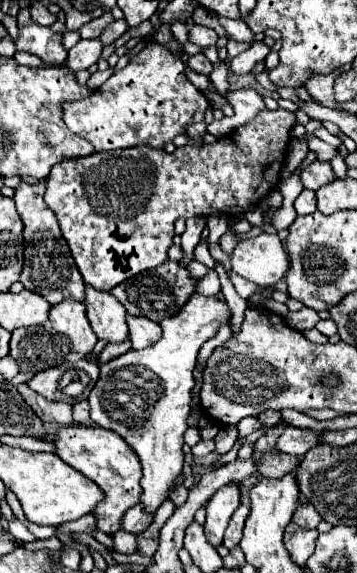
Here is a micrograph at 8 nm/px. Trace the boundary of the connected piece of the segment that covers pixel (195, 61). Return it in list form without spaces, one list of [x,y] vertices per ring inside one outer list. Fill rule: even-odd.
[[[197,53],[197,55],[191,55],[187,65],[197,71],[197,73],[203,73],[203,75],[209,75],[213,71],[213,65],[209,63],[209,59],[203,55],[203,53]]]

